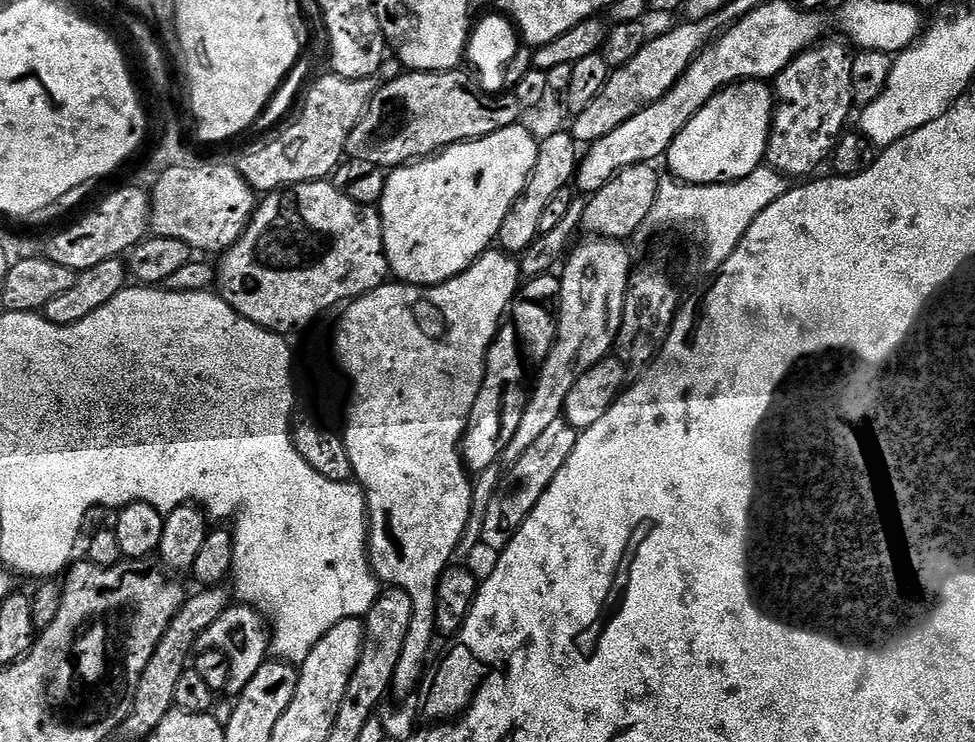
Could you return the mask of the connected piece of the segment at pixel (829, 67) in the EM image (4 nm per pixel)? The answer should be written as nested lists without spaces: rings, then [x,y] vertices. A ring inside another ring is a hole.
[[[843,39],[827,40],[798,53],[774,77],[774,117],[766,160],[789,178],[811,177],[811,172],[831,157],[849,127],[848,115],[854,112],[850,90],[853,53]]]

